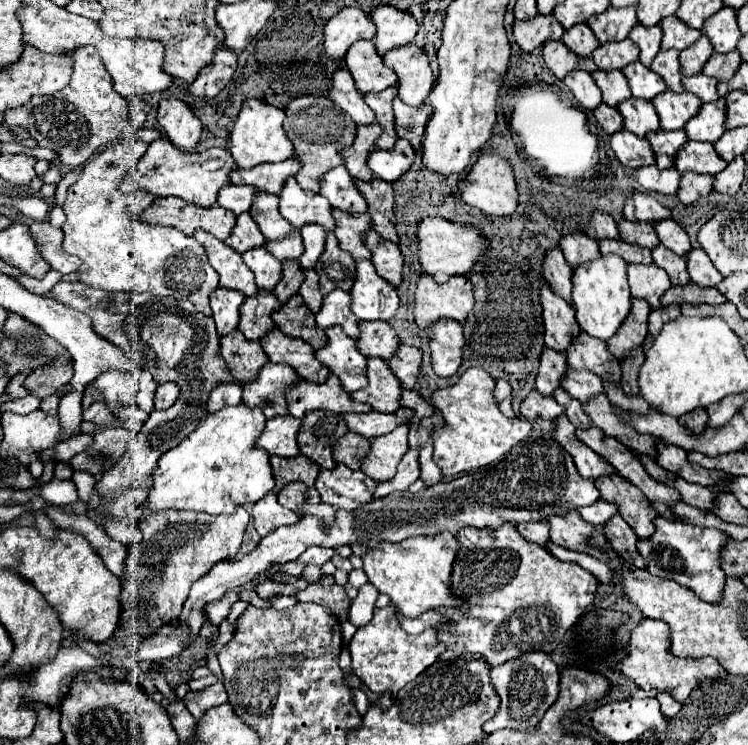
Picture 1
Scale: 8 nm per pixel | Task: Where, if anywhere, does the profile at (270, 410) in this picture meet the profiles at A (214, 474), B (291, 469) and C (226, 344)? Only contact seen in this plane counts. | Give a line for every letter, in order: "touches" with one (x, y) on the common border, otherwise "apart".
A: touches (255, 406)
B: apart
C: touches (258, 374)

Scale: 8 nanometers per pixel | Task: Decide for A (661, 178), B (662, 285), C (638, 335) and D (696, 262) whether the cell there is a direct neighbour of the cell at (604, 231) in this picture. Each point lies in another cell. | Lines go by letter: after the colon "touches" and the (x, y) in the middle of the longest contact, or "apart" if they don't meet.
A: apart
B: apart
C: apart
D: apart

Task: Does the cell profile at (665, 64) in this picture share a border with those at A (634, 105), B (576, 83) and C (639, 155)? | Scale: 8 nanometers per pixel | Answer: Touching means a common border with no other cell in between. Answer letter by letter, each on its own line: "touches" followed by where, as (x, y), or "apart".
A: apart
B: apart
C: apart

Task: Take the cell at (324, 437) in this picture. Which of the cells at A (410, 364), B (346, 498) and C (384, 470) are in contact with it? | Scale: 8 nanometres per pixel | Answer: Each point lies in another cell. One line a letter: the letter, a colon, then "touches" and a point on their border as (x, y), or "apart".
A: apart
B: touches (330, 469)
C: apart

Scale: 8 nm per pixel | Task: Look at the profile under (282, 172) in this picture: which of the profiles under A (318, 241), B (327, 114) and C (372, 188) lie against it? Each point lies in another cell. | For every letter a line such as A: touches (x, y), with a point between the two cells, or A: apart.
A: apart
B: touches (300, 164)
C: apart

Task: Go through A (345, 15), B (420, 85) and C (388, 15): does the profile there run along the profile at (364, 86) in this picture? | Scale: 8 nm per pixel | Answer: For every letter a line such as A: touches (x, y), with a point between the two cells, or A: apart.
A: touches (354, 43)
B: touches (391, 69)
C: touches (376, 48)

